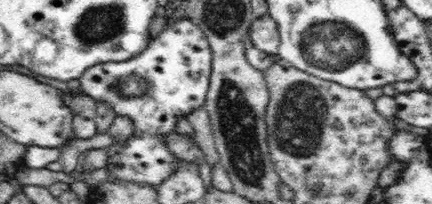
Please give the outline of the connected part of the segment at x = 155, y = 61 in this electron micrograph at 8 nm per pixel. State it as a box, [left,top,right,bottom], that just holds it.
[80,19,212,187]

